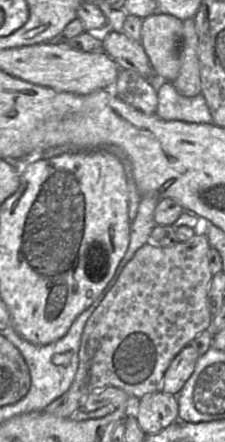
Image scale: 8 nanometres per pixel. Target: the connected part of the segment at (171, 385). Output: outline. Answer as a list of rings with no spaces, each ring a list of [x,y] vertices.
[[[191,344],[185,346],[167,368],[160,391],[177,396],[193,373],[199,356],[198,351]]]

